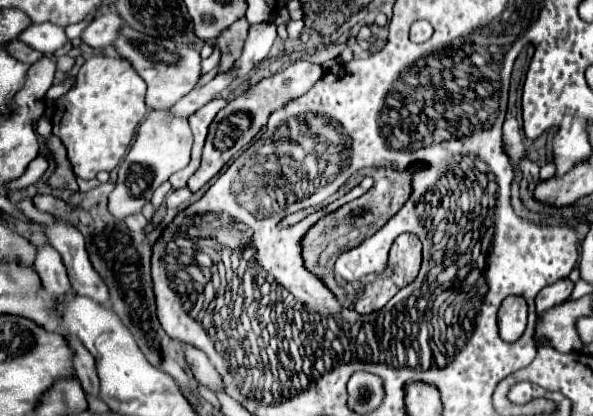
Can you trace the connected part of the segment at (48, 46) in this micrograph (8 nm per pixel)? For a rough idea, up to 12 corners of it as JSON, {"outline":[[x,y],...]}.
{"outline":[[32,25],[18,39],[42,51],[56,53],[68,41],[64,27]]}

